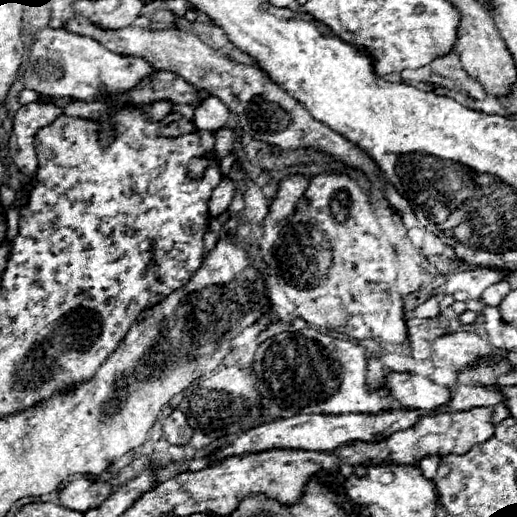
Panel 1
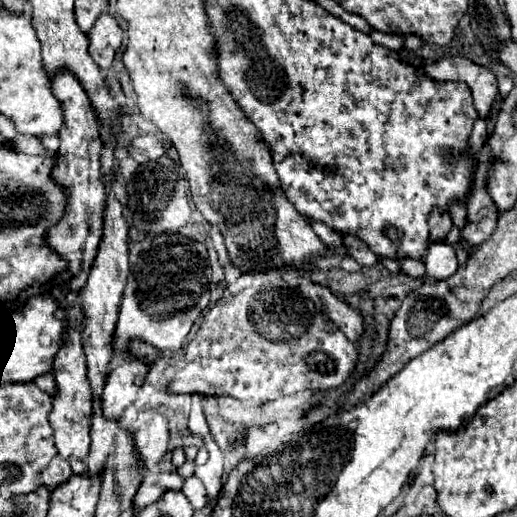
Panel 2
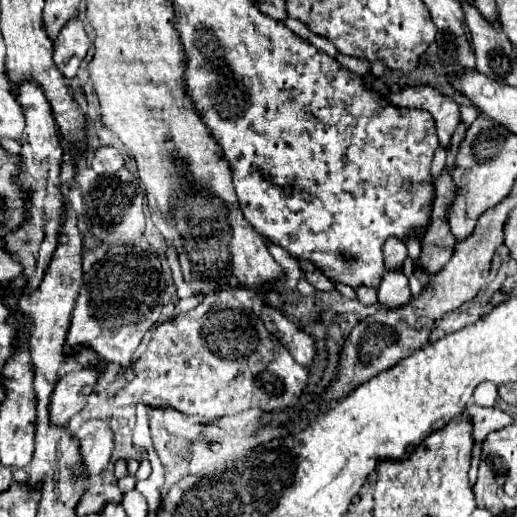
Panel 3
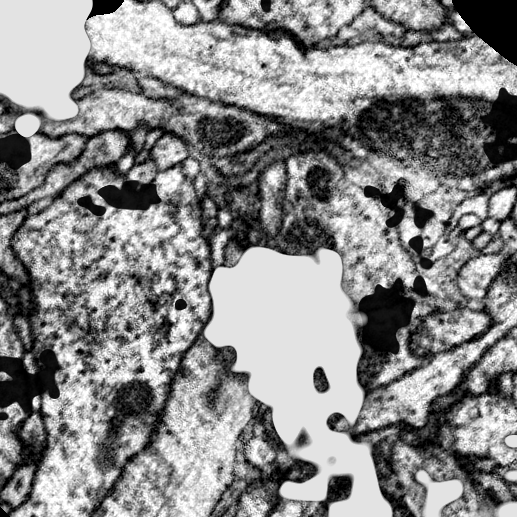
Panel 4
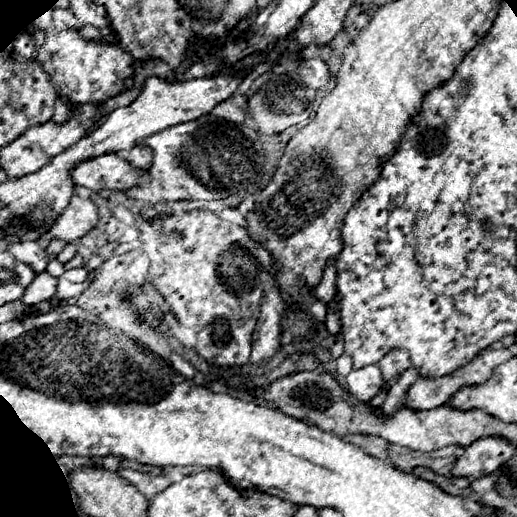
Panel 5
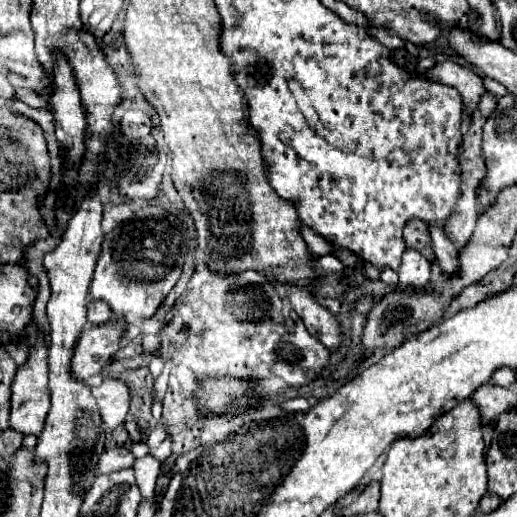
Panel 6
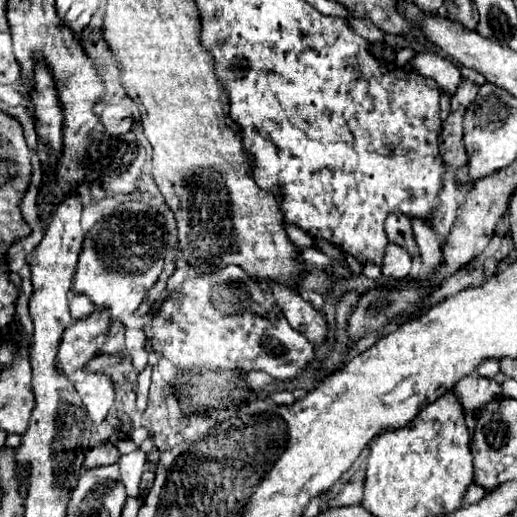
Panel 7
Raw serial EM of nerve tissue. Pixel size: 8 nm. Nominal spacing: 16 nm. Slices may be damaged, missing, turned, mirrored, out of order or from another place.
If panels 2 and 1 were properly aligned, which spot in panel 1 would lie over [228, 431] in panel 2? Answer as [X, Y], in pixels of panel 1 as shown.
[430, 276]

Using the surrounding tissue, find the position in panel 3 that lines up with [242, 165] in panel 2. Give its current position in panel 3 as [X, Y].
[200, 181]

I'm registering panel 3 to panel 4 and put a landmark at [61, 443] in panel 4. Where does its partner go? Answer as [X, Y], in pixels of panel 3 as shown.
[246, 18]

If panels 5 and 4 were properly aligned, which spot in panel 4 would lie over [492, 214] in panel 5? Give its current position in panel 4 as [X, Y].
[63, 333]

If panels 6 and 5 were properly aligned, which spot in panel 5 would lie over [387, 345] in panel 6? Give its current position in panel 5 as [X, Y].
[287, 407]

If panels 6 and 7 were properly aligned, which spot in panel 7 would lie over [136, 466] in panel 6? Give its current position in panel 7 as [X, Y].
[120, 462]

